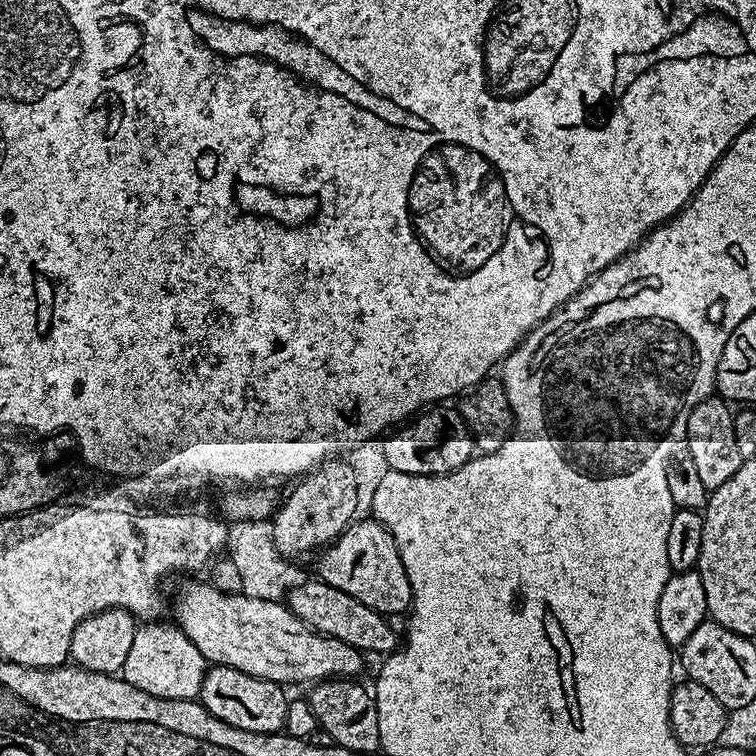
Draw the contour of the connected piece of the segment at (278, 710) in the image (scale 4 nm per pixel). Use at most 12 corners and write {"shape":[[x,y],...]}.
{"shape":[[218,664],[198,700],[247,732],[284,728],[279,684]]}

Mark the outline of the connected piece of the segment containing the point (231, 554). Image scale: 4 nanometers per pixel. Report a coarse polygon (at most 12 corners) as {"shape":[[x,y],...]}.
{"shape":[[271,521],[228,527],[241,595],[281,601],[308,574],[283,557]]}

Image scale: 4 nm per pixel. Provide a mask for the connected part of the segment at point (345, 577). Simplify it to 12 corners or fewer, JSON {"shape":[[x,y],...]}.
{"shape":[[357,519],[315,575],[393,618],[412,607],[391,532]]}

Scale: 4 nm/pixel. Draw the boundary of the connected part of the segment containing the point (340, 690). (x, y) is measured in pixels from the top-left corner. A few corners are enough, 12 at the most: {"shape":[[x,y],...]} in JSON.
{"shape":[[352,678],[313,683],[317,725],[357,754],[379,753],[373,693]]}

